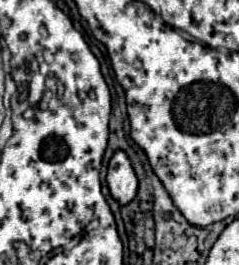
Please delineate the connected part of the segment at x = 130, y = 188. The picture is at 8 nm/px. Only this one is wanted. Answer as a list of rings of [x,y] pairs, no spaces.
[[[115,151],[107,167],[107,185],[115,201],[129,203],[137,195],[137,175],[125,151]]]

